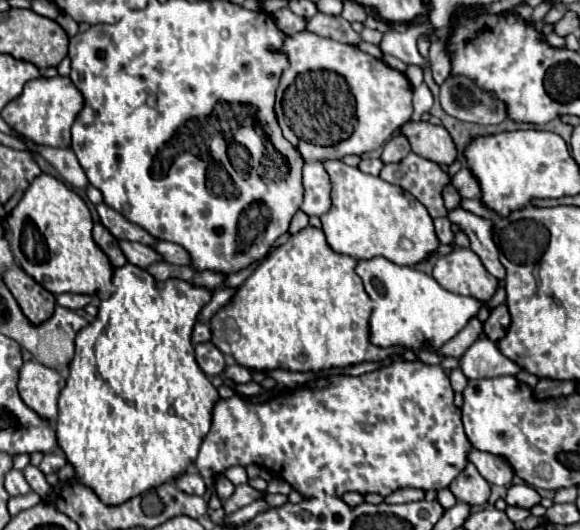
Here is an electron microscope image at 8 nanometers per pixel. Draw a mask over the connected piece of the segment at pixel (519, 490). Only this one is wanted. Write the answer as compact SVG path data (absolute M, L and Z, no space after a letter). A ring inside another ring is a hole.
M520 484L520 486L510 486L508 494L506 494L506 502L510 506L520 506L520 508L532 508L536 504L540 504L540 494L528 486L528 484Z

